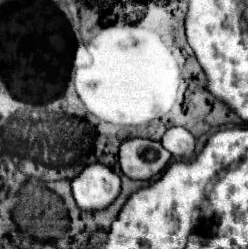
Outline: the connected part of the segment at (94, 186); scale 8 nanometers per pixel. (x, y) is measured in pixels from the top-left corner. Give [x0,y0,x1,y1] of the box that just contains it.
[72,163,120,211]

